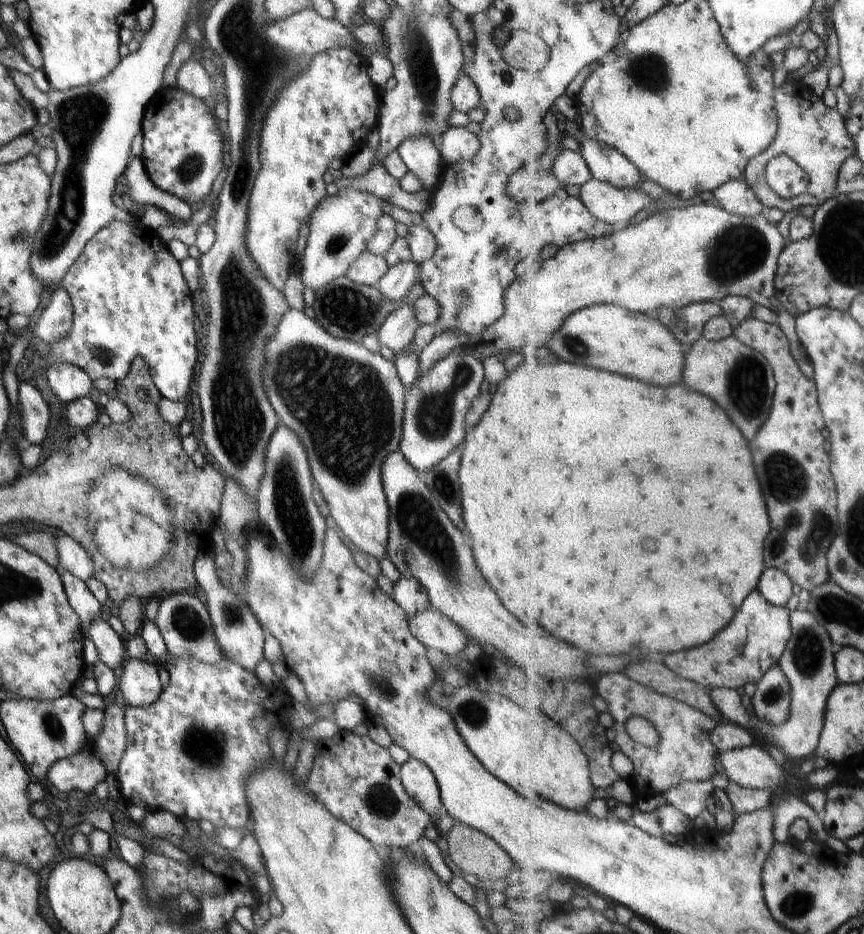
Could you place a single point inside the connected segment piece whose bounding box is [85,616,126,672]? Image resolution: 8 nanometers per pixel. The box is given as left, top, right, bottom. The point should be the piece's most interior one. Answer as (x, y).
(110, 648)

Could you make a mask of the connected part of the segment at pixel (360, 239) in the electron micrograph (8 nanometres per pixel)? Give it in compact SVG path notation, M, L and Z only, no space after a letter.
M356 188L339 189L336 196L327 196L312 211L309 220L309 234L295 273L306 288L318 290L332 280L346 276L348 268L357 256L368 251L368 242L376 234L376 222L384 214L382 198Z

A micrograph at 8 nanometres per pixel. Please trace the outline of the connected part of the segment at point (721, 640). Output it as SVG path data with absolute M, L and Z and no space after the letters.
M758 589L752 592L735 619L714 640L704 646L667 653L662 659L674 672L700 682L710 691L720 686L736 689L748 684L759 685L764 676L780 664L788 650L794 634L792 616L793 612L787 607L772 604Z

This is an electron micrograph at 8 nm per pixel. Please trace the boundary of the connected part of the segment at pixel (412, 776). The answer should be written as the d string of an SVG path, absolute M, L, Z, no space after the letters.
M410 757L401 764L400 780L404 790L424 812L430 814L430 818L443 813L436 777L426 764Z

